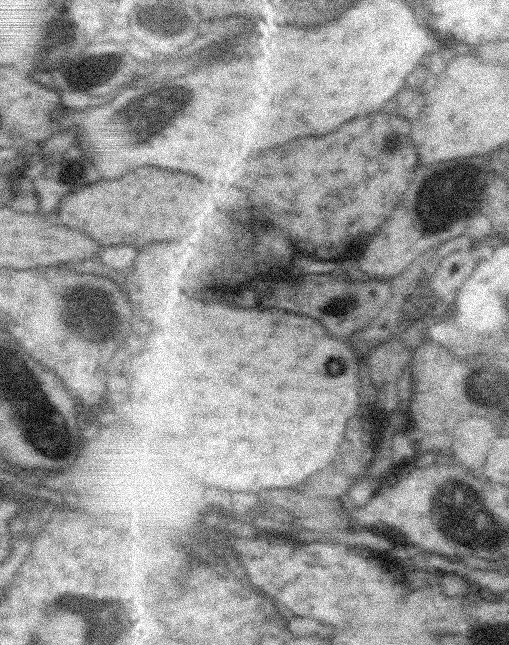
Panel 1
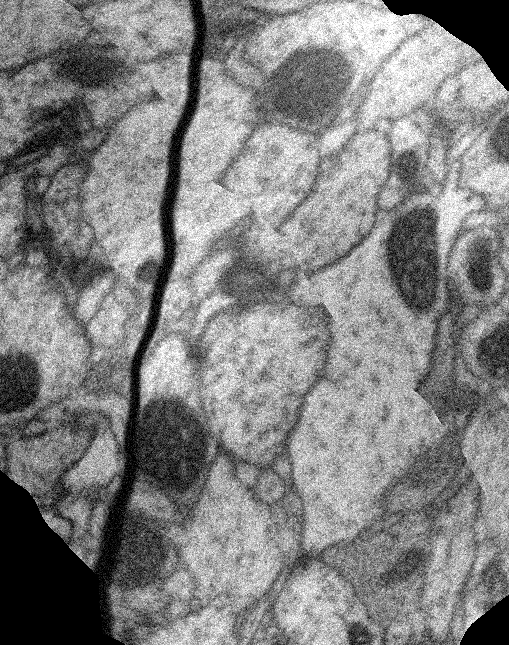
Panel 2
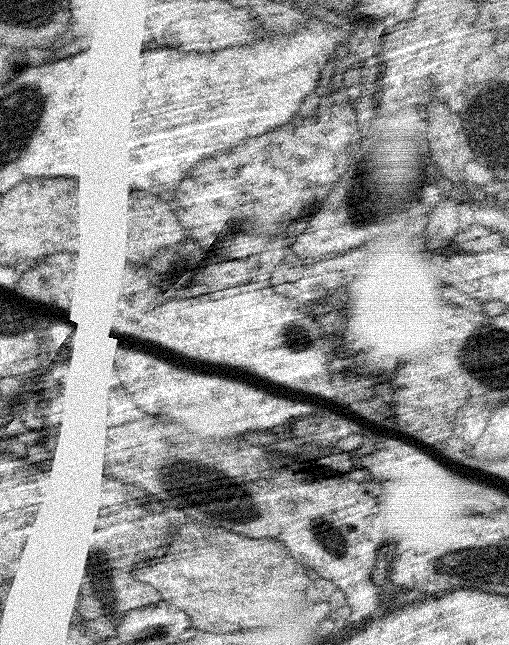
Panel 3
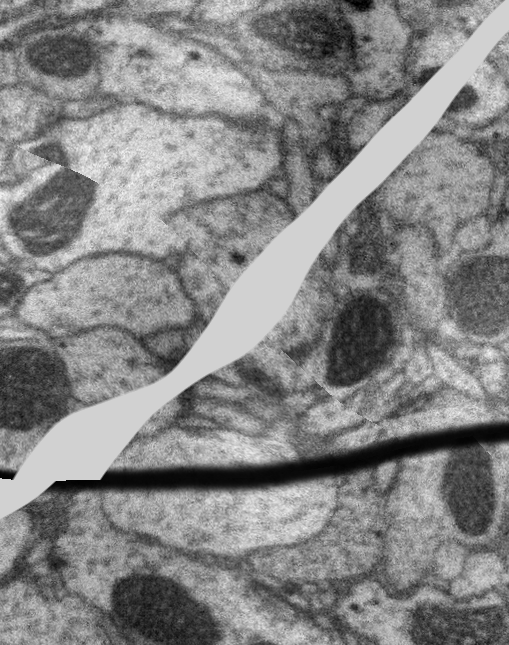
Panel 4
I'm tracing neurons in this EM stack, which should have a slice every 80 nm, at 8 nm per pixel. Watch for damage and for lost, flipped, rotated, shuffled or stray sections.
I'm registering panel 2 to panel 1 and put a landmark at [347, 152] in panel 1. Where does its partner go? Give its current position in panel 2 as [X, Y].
[278, 397]

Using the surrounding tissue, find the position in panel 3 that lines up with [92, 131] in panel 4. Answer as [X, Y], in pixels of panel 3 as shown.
[63, 76]

